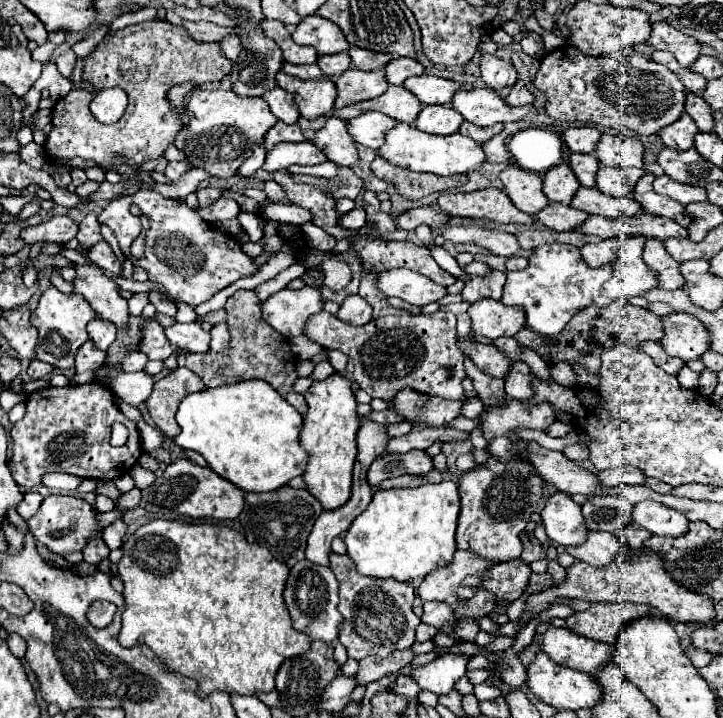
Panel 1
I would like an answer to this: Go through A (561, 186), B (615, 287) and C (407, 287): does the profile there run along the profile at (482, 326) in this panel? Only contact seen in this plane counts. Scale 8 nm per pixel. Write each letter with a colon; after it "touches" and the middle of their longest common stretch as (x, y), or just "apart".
A: apart
B: touches (518, 305)
C: apart

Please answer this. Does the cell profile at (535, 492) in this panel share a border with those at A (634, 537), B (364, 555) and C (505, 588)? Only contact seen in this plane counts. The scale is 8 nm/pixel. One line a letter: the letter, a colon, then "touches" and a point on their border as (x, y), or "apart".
A: apart
B: touches (458, 514)
C: touches (507, 561)

